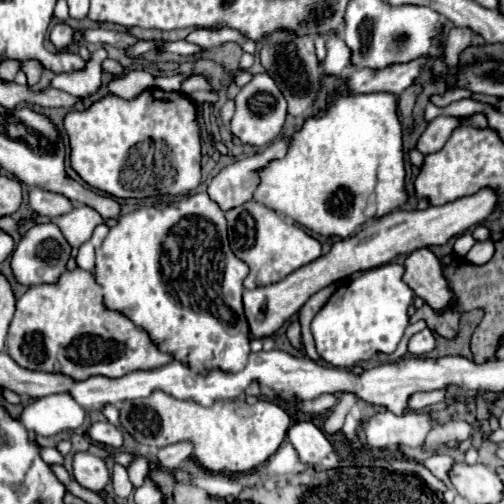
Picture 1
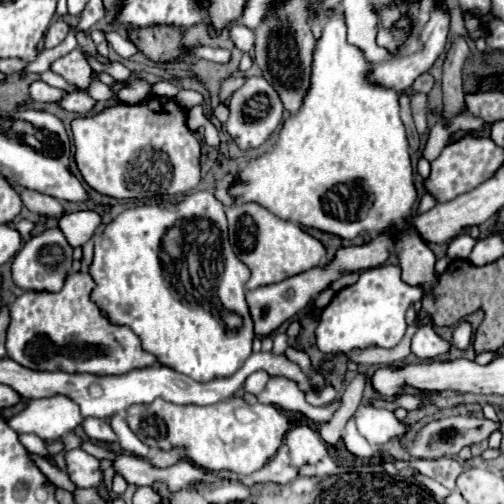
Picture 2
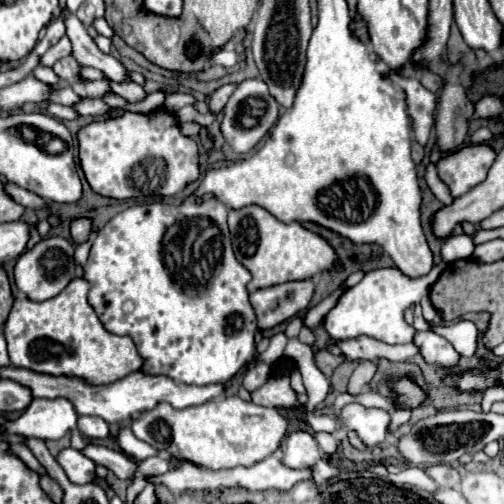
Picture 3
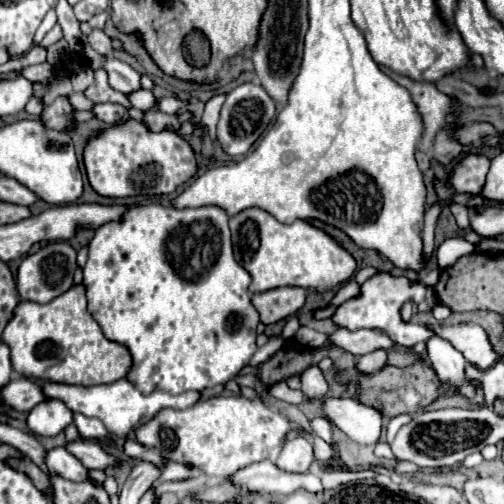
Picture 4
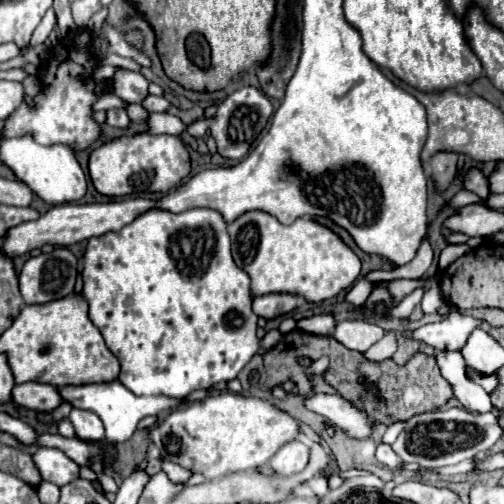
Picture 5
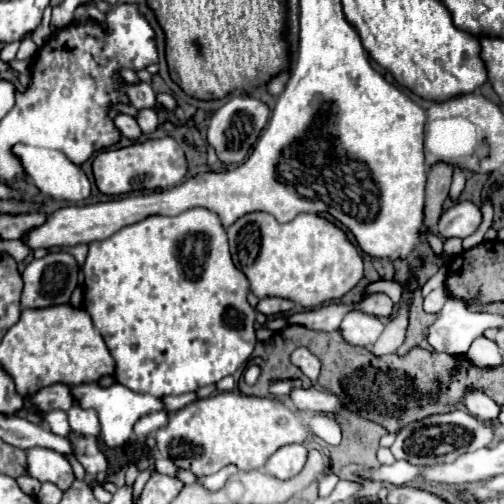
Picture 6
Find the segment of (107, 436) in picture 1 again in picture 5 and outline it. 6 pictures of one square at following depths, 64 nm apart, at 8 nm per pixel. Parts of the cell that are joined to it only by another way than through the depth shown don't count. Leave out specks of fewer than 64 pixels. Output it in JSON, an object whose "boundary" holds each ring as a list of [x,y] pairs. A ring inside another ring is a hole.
{"boundary":[[[72,408],[72,412],[68,414],[68,420],[72,422],[72,426],[76,430],[76,436],[80,440],[98,442],[98,440],[104,438],[104,426],[100,424],[100,418],[94,412]]]}

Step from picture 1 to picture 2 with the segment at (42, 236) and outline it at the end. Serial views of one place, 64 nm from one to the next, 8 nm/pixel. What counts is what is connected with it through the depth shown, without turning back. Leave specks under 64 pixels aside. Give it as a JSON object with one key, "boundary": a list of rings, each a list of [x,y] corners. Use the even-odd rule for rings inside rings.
{"boundary":[[[46,228],[42,234],[36,234],[22,250],[14,256],[12,278],[14,284],[26,292],[58,292],[64,286],[68,272],[72,270],[72,246],[58,228]]]}

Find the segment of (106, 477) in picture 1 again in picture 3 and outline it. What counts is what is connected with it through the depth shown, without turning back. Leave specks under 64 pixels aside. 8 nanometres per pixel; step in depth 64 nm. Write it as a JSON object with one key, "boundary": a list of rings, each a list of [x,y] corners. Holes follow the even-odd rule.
{"boundary":[[[74,448],[60,450],[58,456],[56,456],[56,462],[64,468],[66,476],[74,484],[88,484],[88,482],[94,480],[94,468],[96,468],[96,464],[92,460],[88,460],[86,456],[82,456]]]}

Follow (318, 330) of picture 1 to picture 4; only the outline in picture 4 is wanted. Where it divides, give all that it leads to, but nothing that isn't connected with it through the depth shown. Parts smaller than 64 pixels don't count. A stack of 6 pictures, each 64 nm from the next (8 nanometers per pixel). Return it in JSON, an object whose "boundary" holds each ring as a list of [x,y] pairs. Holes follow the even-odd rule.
{"boundary":[[[386,272],[366,280],[362,284],[362,294],[354,300],[344,302],[342,306],[336,308],[334,314],[334,322],[338,326],[344,326],[348,330],[358,330],[358,328],[378,328],[382,332],[386,332],[394,342],[404,344],[404,346],[414,346],[418,342],[428,342],[434,334],[434,330],[430,330],[428,326],[416,326],[416,324],[406,324],[400,318],[400,308],[404,302],[412,301],[414,303],[422,302],[425,298],[429,287],[420,286],[416,282],[410,282],[408,278],[394,278]]]}

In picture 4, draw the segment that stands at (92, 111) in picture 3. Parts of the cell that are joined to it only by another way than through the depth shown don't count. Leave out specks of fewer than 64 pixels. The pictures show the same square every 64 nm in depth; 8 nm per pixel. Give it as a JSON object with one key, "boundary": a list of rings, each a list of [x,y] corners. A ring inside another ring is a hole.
{"boundary":[[[96,104],[94,112],[96,112],[96,116],[98,116],[100,120],[104,120],[108,126],[120,124],[120,122],[126,118],[126,110],[124,110],[120,104]]]}

